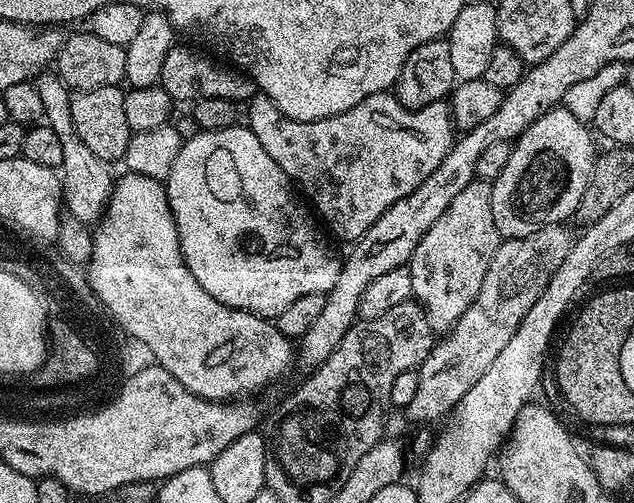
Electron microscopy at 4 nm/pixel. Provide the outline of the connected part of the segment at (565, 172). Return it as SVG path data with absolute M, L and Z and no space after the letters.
M558 106L543 113L524 134L517 137L507 158L507 166L503 166L497 179L492 181L491 214L495 214L495 226L502 237L514 240L530 236L572 217L591 178L595 159L592 135L594 136L594 133L587 127L586 121L575 118L575 114L571 114L564 106Z

